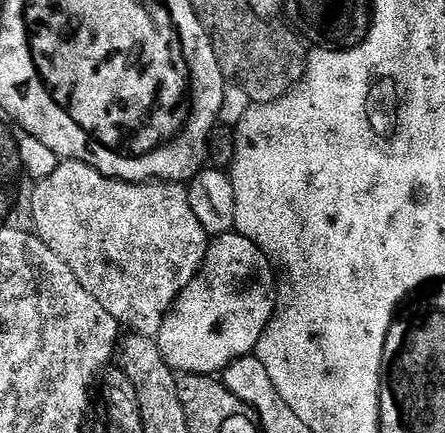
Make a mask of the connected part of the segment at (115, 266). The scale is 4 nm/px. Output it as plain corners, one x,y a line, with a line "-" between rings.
69,160
59,161
52,176
37,179
33,186
34,191
30,194
30,218
34,221
33,233
37,234
41,242
48,244
48,248
52,248
52,252
56,252
56,256
60,256
60,260
64,260
64,264
68,264
68,268
72,268
76,280
80,280
80,284
84,284
84,288
88,288
88,292
92,292
92,296
96,296
96,300
100,300
100,304
104,304
104,312
108,312
117,320
119,327
135,334
157,339
166,319
166,313
173,308
174,301
180,296
183,288
198,275
198,269
206,258
208,235
200,221
197,220
195,213
192,212
187,187
176,182
121,182
118,178
104,176
99,170
88,164

